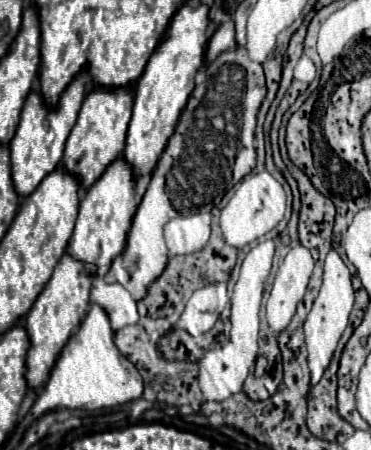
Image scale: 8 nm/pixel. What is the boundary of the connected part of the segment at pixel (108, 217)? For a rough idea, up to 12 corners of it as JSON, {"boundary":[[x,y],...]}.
{"boundary":[[114,160],[82,196],[68,254],[110,266],[126,248],[136,182]]}

